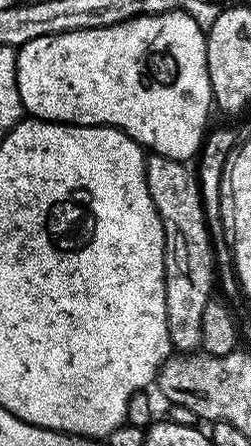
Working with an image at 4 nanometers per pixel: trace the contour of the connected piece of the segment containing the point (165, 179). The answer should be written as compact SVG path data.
M150 154L146 160L146 179L148 194L152 196L152 204L156 204L156 212L164 224L166 237L166 275L164 276L164 296L168 312L168 336L170 345L175 351L193 354L202 345L202 329L204 328L204 308L208 308L214 290L214 246L210 242L210 229L202 207L202 193L198 187L195 171L190 170L185 161L159 154Z

